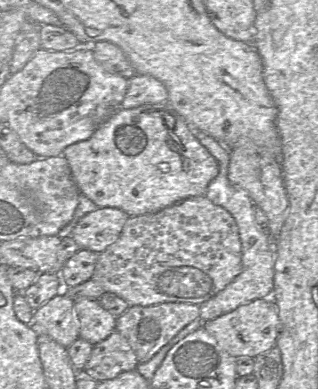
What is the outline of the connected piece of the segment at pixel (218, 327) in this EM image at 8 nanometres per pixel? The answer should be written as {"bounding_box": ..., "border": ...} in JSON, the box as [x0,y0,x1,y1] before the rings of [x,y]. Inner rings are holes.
{"bounding_box":[203,298,281,358],"border":[[[264,298],[243,304],[213,320],[204,322],[203,326],[231,356],[235,358],[242,356],[255,358],[276,346],[281,322],[273,300],[271,298]]]}

